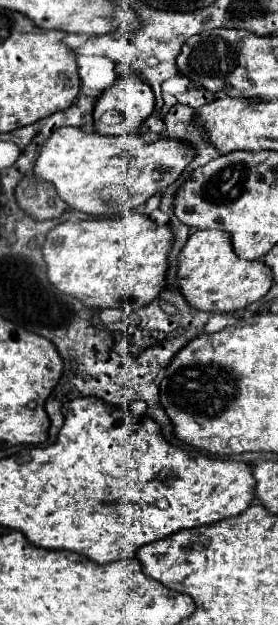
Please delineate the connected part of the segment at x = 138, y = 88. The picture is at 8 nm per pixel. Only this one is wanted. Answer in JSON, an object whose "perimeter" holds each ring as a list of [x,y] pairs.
{"perimeter":[[[121,75],[115,83],[103,91],[103,95],[95,103],[95,131],[101,135],[125,135],[131,131],[139,131],[141,123],[153,113],[155,97],[153,89],[139,75]]]}

